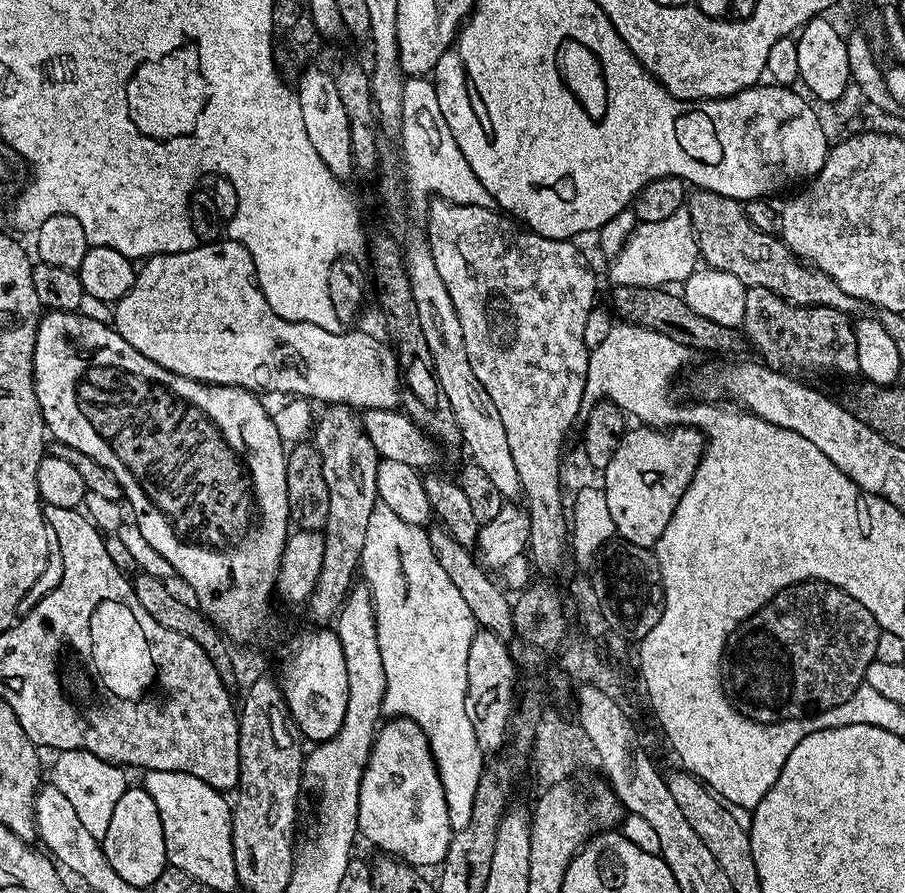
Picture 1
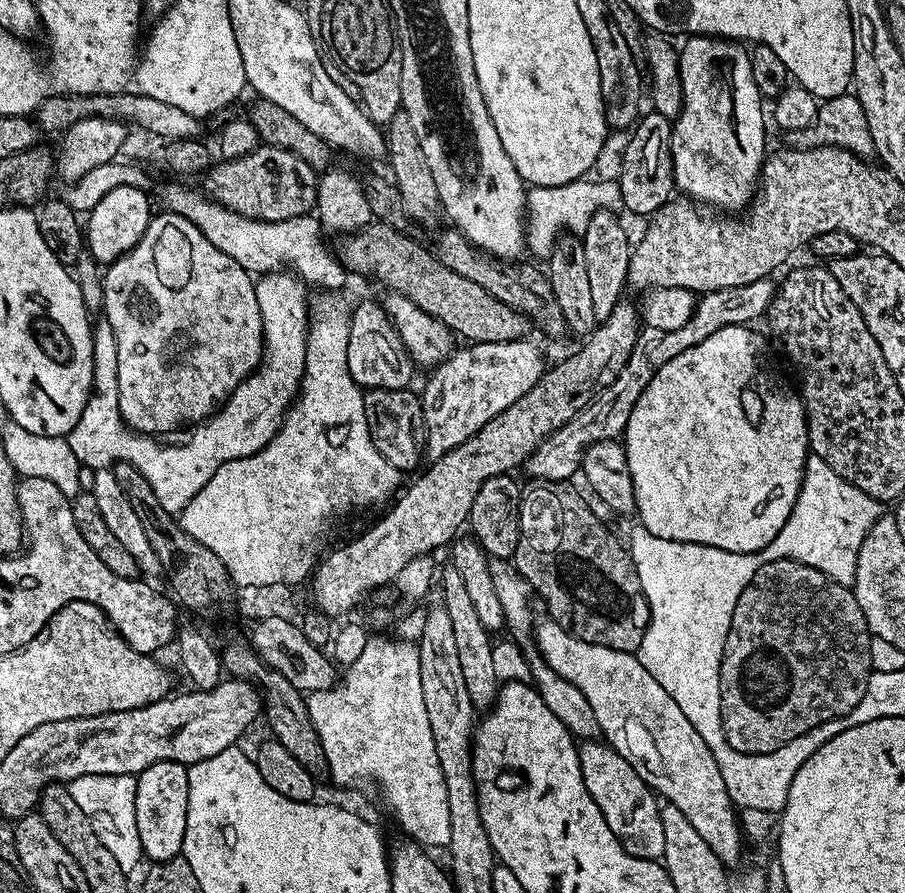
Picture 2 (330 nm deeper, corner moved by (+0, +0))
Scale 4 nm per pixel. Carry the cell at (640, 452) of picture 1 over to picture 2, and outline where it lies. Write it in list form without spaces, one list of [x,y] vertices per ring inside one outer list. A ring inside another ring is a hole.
[[[746,324],[726,326],[710,334],[710,338],[698,342],[698,346],[682,350],[682,354],[670,358],[670,362],[666,362],[666,366],[662,366],[662,370],[650,378],[650,386],[642,390],[642,398],[634,402],[634,410],[630,410],[630,422],[626,422],[622,443],[626,450],[626,462],[630,466],[630,478],[634,482],[635,515],[640,516],[639,527],[645,528],[648,535],[674,542],[714,546],[727,552],[760,552],[767,544],[774,542],[774,538],[778,538],[778,530],[786,526],[786,518],[790,518],[800,493],[804,467],[810,455],[808,423],[799,391],[776,376],[768,377],[764,369],[764,340],[754,329]]]

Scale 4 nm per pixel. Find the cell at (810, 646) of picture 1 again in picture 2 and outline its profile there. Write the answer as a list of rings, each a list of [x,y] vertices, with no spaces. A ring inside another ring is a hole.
[[[775,560],[766,562],[756,571],[754,578],[750,578],[750,586],[742,590],[742,594],[735,602],[734,614],[720,663],[720,713],[724,723],[726,742],[730,742],[734,750],[755,756],[777,752],[779,748],[786,746],[786,742],[790,742],[790,738],[798,738],[806,734],[806,730],[822,722],[830,722],[838,716],[846,715],[858,706],[858,702],[862,702],[863,695],[866,694],[867,680],[873,673],[870,656],[873,635],[868,629],[866,614],[862,614],[862,606],[858,606],[858,598],[852,588],[834,582],[829,576],[822,574],[822,570],[814,566],[806,566],[797,560]]]

